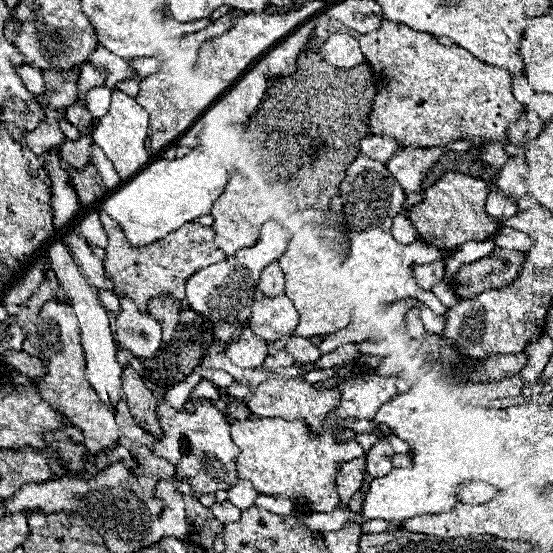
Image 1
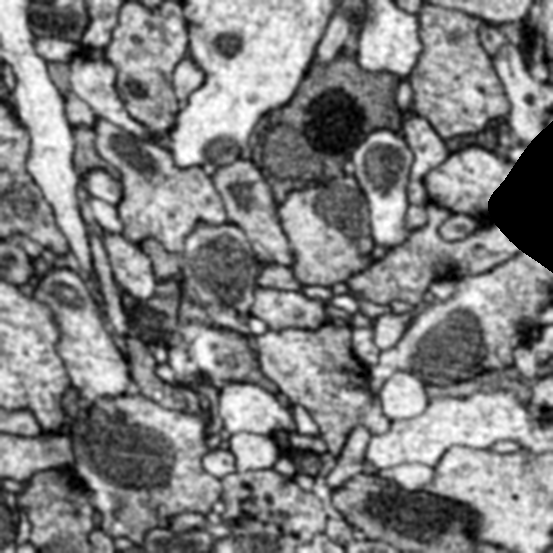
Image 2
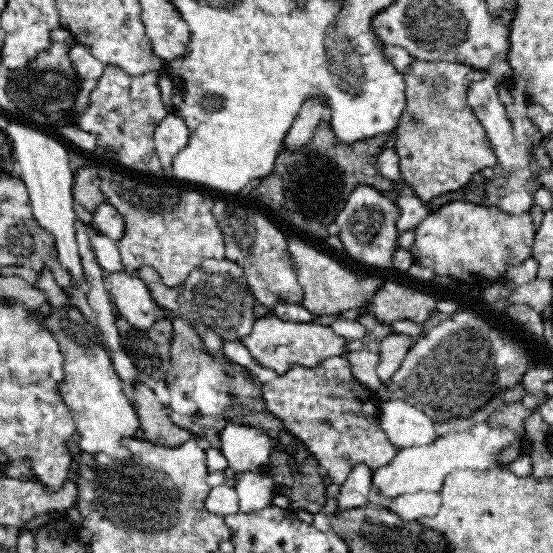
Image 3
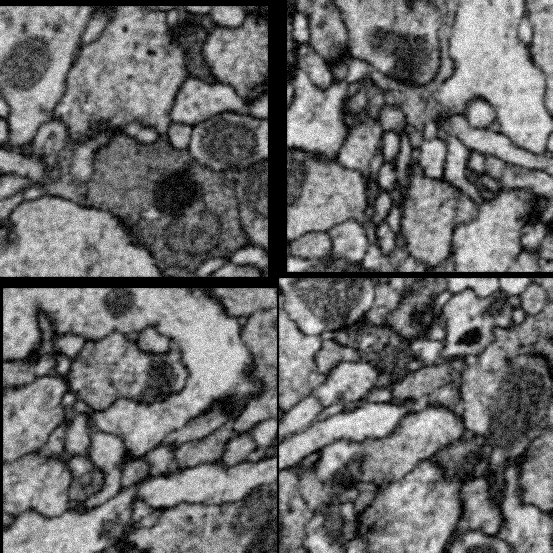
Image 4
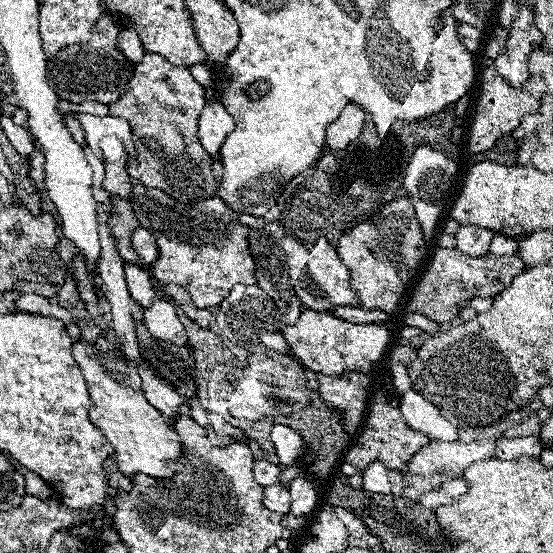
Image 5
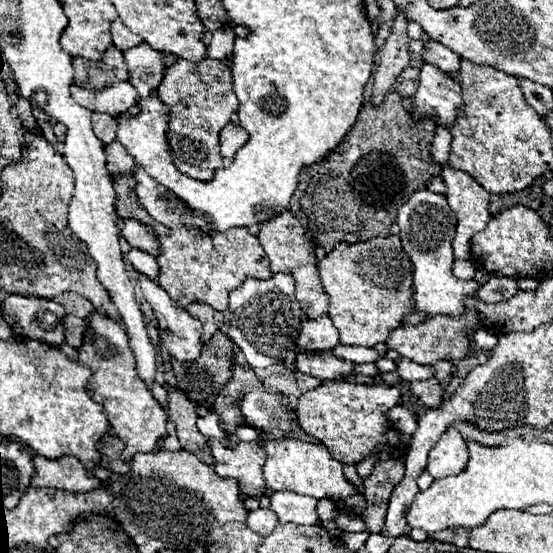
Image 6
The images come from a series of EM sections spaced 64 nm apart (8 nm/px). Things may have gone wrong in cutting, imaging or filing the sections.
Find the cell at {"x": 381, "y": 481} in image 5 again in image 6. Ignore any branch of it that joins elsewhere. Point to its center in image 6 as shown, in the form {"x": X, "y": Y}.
{"x": 523, "y": 381}

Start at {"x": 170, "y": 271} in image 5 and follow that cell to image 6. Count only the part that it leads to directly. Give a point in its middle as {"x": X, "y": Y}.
{"x": 194, "y": 265}

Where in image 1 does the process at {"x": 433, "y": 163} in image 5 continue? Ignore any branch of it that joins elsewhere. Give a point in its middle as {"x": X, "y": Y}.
{"x": 378, "y": 271}

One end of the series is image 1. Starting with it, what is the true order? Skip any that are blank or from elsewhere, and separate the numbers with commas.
1, 4, 6, 2, 3, 5

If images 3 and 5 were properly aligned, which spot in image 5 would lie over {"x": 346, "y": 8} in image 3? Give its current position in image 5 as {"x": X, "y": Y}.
{"x": 392, "y": 4}

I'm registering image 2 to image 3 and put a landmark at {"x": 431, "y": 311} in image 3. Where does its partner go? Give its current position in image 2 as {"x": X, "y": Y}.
{"x": 428, "y": 294}

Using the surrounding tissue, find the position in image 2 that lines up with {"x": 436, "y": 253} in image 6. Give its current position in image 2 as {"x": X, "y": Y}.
{"x": 389, "y": 194}

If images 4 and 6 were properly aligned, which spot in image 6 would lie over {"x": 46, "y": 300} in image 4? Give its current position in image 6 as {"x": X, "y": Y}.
{"x": 273, "y": 35}

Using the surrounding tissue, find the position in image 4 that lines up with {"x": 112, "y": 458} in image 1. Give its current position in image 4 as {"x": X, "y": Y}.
{"x": 460, "y": 421}

